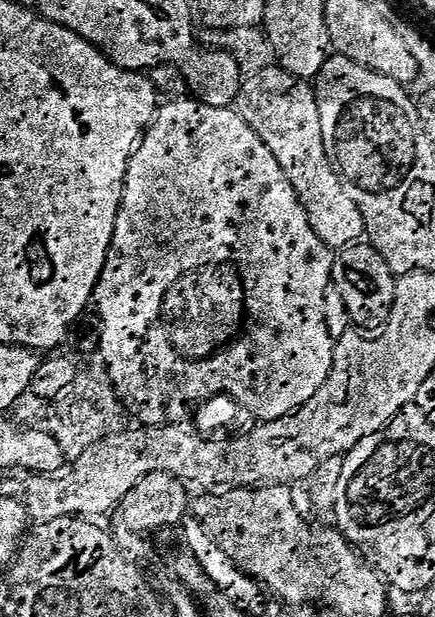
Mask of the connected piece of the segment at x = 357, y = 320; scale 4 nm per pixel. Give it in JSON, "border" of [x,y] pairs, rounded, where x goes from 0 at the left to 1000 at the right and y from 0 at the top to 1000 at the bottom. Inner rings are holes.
{"border":[[[821,394],[798,397],[779,405],[763,418],[763,460],[761,467],[782,480],[800,514],[811,528],[837,536],[864,536],[885,527],[906,491],[906,465],[913,444],[897,439],[887,420],[869,413],[853,395]]]}

